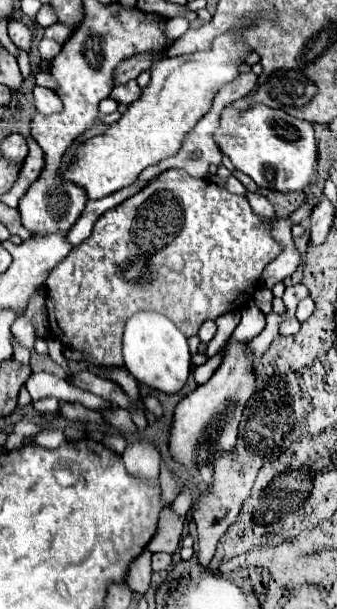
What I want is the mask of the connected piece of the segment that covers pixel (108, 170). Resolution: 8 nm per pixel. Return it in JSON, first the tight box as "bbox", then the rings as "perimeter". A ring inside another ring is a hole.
{"bbox":[63,33,249,199],"perimeter":[[[227,33],[215,39],[209,51],[153,61],[151,83],[143,89],[141,99],[131,103],[129,111],[119,121],[111,123],[103,135],[95,135],[79,145],[63,179],[85,189],[89,199],[101,199],[133,185],[143,169],[179,151],[183,137],[211,109],[219,87],[239,75],[237,67],[243,63],[247,51],[249,47],[239,37]]]}

